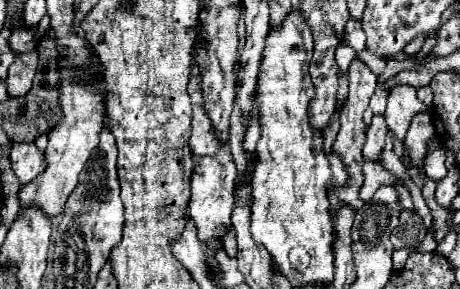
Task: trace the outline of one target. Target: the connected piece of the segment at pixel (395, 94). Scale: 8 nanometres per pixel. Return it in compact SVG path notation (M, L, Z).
M396 85L388 93L388 105L386 105L386 123L390 131L402 141L412 117L420 111L428 111L430 107L416 99L416 89L412 85Z

